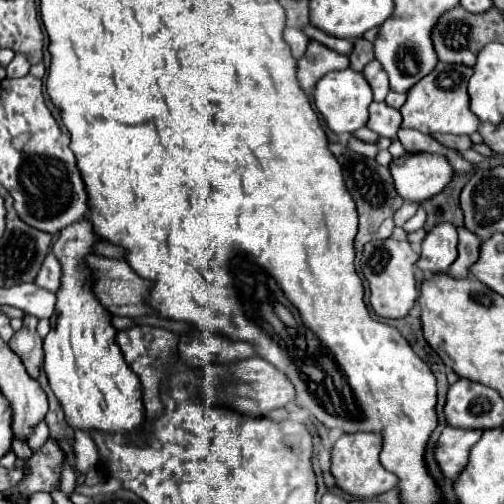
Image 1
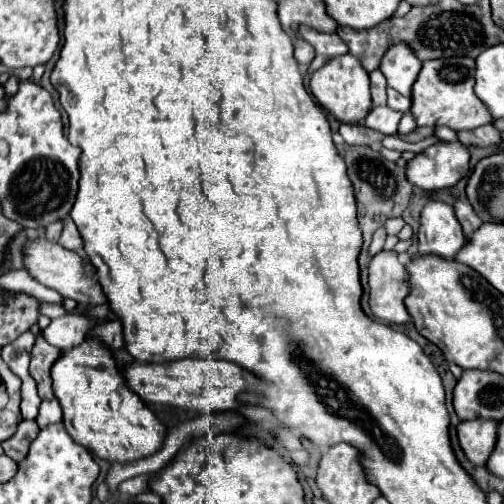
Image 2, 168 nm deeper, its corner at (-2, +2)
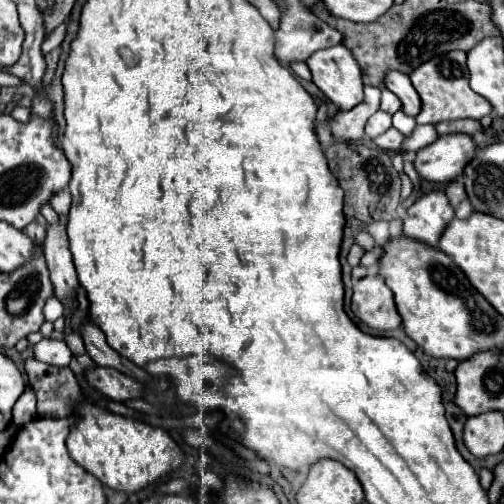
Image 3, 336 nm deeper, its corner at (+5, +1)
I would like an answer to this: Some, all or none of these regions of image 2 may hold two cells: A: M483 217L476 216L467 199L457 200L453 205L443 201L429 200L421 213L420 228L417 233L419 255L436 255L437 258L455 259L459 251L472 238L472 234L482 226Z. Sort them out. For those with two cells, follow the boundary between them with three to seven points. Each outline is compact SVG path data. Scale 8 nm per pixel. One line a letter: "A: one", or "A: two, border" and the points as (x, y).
A: two, border (453, 205), (455, 219), (461, 226), (463, 235), (467, 240)

